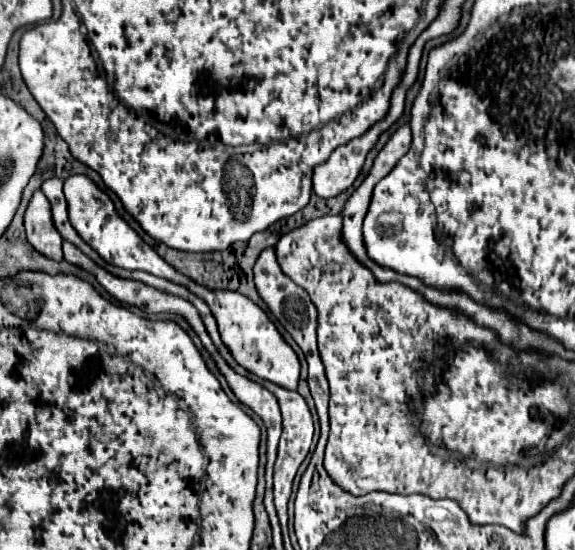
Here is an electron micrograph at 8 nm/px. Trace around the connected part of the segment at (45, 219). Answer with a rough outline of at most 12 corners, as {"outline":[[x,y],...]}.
{"outline":[[37,190],[25,210],[29,244],[63,260],[49,200]]}

